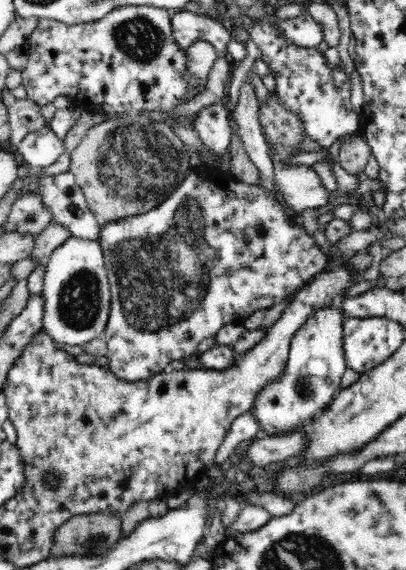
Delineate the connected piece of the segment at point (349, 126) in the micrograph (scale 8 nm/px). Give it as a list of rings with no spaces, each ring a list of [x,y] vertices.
[[[254,22],[248,29],[249,39],[261,51],[261,60],[270,63],[272,77],[276,81],[276,94],[282,97],[293,111],[297,111],[305,119],[306,133],[316,147],[327,150],[336,144],[340,138],[360,132],[361,113],[350,102],[350,78],[342,68],[333,70],[326,66],[322,52],[316,48],[306,50],[288,44],[277,36],[273,25],[268,22]]]

